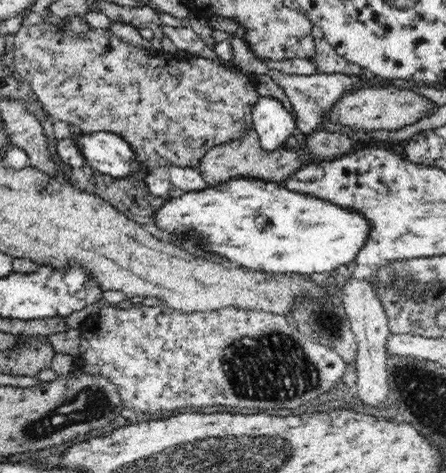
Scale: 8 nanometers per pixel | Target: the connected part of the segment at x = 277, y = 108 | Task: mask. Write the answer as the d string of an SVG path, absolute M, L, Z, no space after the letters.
M261 97L252 109L252 123L253 128L257 131L259 140L261 140L261 148L267 151L273 151L274 149L285 146L285 141L296 129L293 116L279 99L273 99L273 97Z

